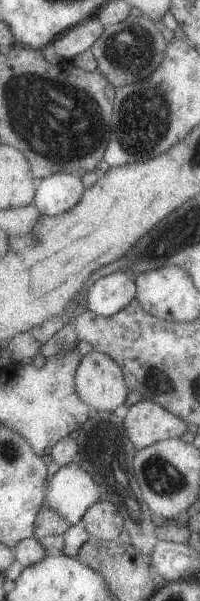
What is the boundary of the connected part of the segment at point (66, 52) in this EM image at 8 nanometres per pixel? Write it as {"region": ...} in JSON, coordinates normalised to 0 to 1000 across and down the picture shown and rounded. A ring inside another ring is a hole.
{"region":[[[480,27],[345,48],[260,73],[285,92],[310,100],[365,100],[395,90],[460,82],[465,73],[520,53],[515,37]]]}

